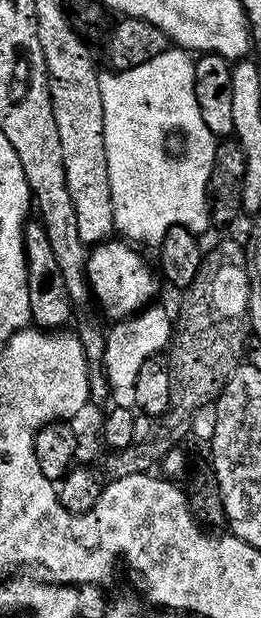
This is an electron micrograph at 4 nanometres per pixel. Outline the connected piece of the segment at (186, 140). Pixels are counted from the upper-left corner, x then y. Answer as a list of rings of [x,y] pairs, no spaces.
[[[131,18],[121,21],[116,29],[113,27],[107,33],[108,45],[104,48],[104,56],[114,67],[128,69],[112,72],[109,76],[104,74],[100,78],[106,166],[114,206],[115,231],[125,241],[152,246],[159,246],[166,230],[175,224],[203,234],[210,228],[208,179],[214,166],[214,150],[218,140],[206,122],[202,122],[202,114],[198,110],[198,98],[194,94],[193,57],[179,47],[170,47],[168,35],[158,26]]]

